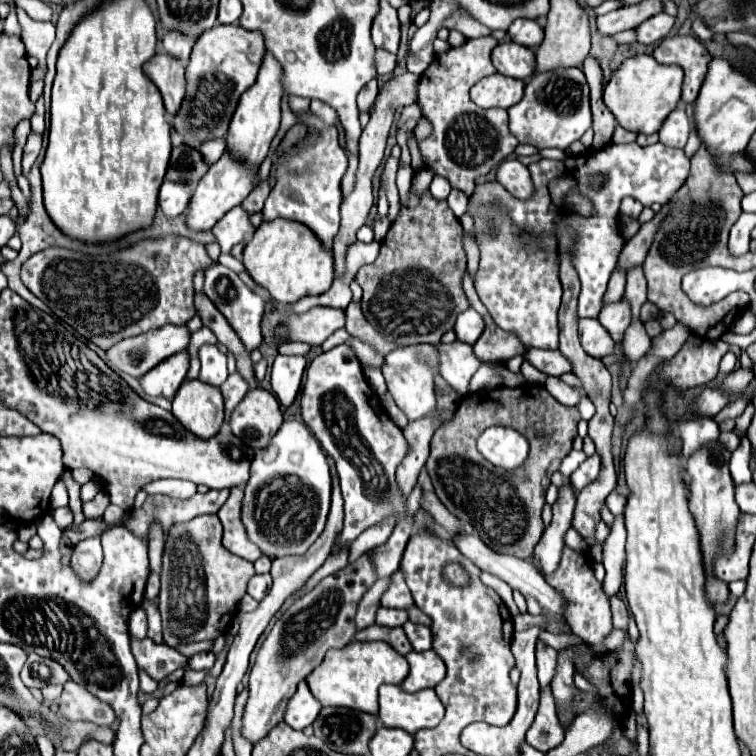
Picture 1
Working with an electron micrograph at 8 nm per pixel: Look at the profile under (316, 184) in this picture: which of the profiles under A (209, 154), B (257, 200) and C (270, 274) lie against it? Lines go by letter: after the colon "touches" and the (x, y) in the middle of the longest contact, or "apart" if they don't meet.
A: apart
B: touches (265, 201)
C: touches (304, 225)

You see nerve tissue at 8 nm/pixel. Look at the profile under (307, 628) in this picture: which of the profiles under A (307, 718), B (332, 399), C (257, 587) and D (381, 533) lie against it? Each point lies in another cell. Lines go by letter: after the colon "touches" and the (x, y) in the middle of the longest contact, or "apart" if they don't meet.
A: touches (291, 697)
B: touches (329, 575)
C: apart
D: touches (357, 559)

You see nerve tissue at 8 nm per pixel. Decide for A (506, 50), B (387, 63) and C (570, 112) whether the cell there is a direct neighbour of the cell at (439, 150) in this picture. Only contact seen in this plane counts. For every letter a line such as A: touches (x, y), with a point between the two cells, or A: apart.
A: touches (491, 59)
B: apart
C: touches (509, 129)

